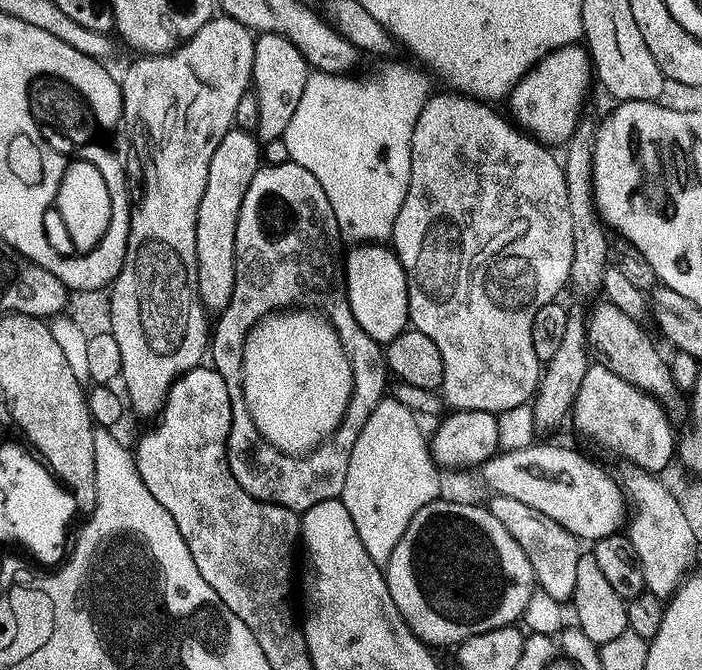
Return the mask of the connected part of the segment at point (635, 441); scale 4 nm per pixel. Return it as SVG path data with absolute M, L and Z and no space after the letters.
M592 362L586 370L586 378L582 378L582 386L578 390L578 398L570 413L572 422L576 422L576 428L584 436L589 436L600 448L605 448L608 452L613 452L616 456L621 456L624 460L629 460L629 465L642 468L646 472L653 474L663 473L663 468L667 466L678 452L678 436L672 433L672 424L668 421L665 405L644 392L638 386L630 386L614 370L606 370L606 366Z

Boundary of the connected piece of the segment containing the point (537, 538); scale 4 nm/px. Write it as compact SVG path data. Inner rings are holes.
M493 495L492 501L487 501L487 508L510 530L514 542L522 546L526 558L530 558L530 566L536 574L538 588L546 594L561 602L571 601L574 594L574 581L578 574L578 562L582 555L578 540L565 529L546 517L539 510L526 506L523 502L510 500L505 496Z

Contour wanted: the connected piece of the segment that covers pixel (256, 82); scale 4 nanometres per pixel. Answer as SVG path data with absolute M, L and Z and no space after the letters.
M259 33L256 36L251 87L258 98L255 135L261 141L279 141L286 134L286 126L290 126L290 118L294 118L294 110L298 110L298 101L302 98L302 90L306 90L309 75L309 64L293 42L278 33Z

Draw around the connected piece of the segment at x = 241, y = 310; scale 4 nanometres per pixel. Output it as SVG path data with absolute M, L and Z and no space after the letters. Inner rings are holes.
M291 162L283 163L265 163L260 167L254 174L254 182L250 182L250 190L246 190L246 198L242 198L236 231L234 294L230 294L230 306L218 313L211 325L210 364L218 374L222 374L222 382L226 382L226 394L230 394L232 425L228 435L228 465L232 477L236 479L238 486L242 486L242 490L246 490L246 494L262 502L286 506L291 512L302 514L310 510L310 506L318 506L318 502L330 502L340 498L346 486L346 469L350 467L350 453L358 443L358 434L362 434L362 426L366 426L370 414L389 391L390 373L385 349L377 340L370 338L370 334L366 334L362 326L358 326L358 318L354 318L354 310L350 310L348 287L344 284L345 257L342 252L340 256L340 224L326 198L322 182L318 182L318 178L314 178L314 174L310 174L310 170L302 166ZM285 310L315 310L323 314L340 336L348 360L352 363L352 397L340 427L331 440L321 444L316 451L305 452L302 456L279 452L273 444L266 442L266 438L262 438L262 434L248 419L248 407L242 386L242 354L248 331L256 325L259 317Z

